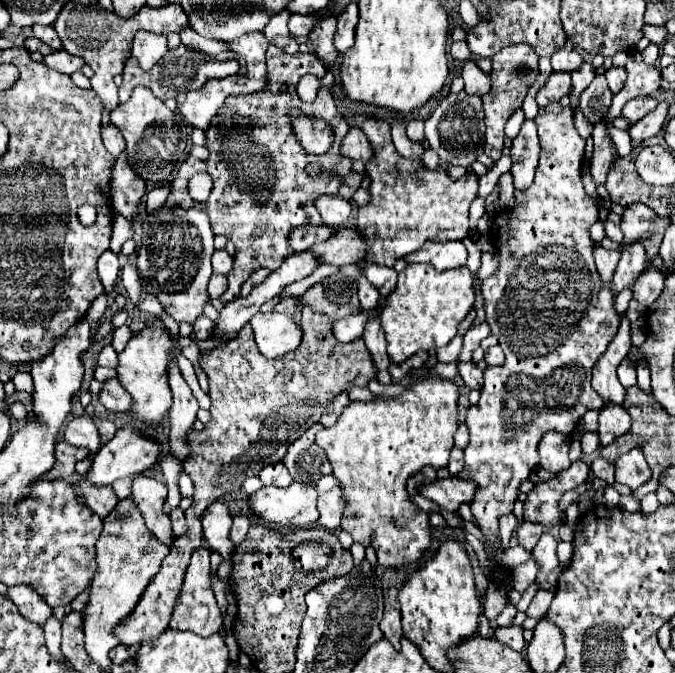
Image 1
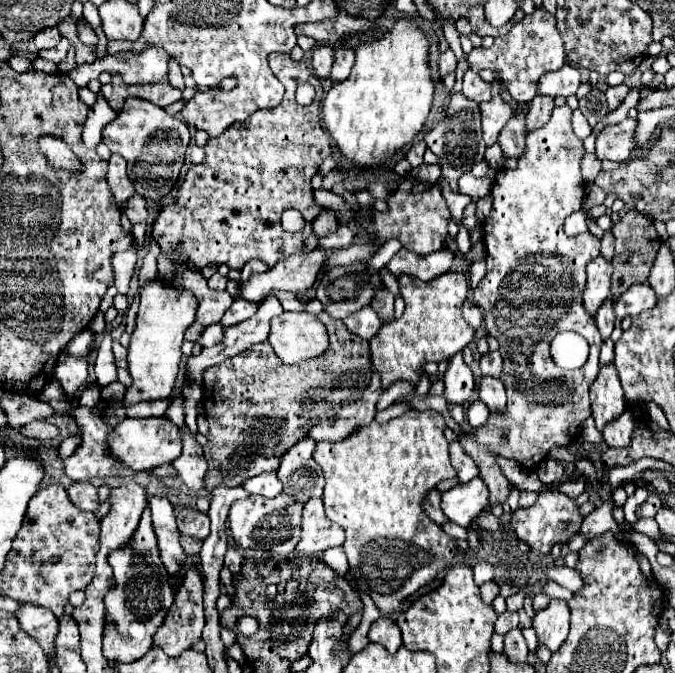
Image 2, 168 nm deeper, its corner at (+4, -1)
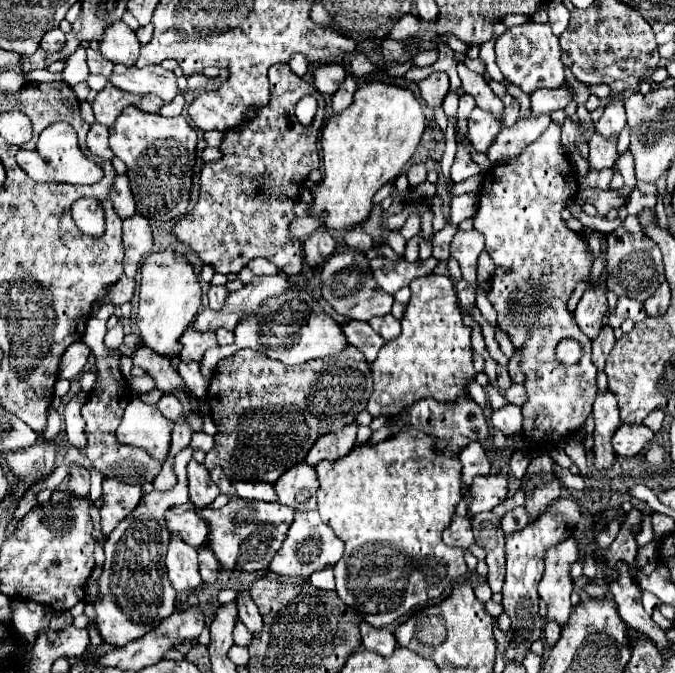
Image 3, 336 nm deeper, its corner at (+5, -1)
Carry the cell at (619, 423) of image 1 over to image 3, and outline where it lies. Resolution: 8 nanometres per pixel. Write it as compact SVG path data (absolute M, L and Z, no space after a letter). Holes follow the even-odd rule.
M623 425L613 435L613 449L617 455L635 457L649 447L653 437L655 437L655 433L651 429L647 429L645 425L637 425L637 427Z

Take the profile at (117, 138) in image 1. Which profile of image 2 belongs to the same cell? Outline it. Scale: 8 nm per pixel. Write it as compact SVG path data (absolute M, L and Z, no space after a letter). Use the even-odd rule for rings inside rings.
M112 153L108 159L108 183L110 189L114 189L114 201L118 205L122 205L134 193L134 185L126 175L126 161L116 153Z

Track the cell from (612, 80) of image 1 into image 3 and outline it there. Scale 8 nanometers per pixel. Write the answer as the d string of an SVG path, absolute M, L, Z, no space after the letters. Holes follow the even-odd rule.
M611 101L605 107L605 113L597 121L597 133L603 137L617 137L625 127L625 107L623 101Z

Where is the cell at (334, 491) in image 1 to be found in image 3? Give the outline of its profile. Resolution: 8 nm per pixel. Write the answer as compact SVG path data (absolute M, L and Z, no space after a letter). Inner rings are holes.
M297 511L281 549L269 563L269 573L277 577L307 581L315 571L333 567L341 559L341 555L343 555L343 543L337 539L337 535L333 535L333 529L329 529L321 521L317 511Z

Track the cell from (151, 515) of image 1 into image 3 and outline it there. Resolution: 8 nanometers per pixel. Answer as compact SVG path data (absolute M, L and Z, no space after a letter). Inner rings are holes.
M171 537L169 551L167 551L167 575L177 593L187 593L201 589L205 583L199 575L199 561L197 549L181 543L181 539Z

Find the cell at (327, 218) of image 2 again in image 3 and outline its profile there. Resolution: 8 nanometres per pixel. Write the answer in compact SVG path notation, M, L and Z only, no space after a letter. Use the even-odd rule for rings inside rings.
M317 231L303 241L303 257L307 267L321 267L335 251L335 239L327 231Z

